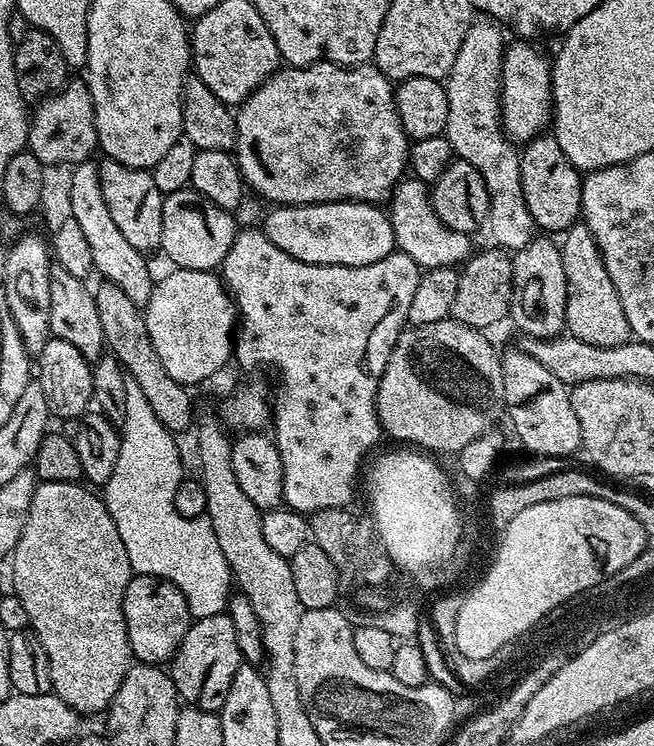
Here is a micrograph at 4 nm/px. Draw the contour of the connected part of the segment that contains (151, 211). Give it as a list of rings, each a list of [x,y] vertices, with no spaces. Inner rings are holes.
[[[107,158],[101,159],[99,166],[102,198],[106,198],[106,207],[110,209],[118,231],[125,236],[126,242],[130,242],[130,246],[134,246],[134,250],[145,254],[151,254],[152,251],[155,253],[162,242],[164,196],[158,190],[158,186],[154,186],[151,171],[122,166],[122,162],[114,162]]]

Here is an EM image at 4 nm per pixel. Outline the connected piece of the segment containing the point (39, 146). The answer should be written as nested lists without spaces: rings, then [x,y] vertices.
[[[69,79],[59,92],[44,97],[35,108],[36,113],[33,111],[30,116],[27,147],[31,149],[34,158],[38,158],[40,164],[75,166],[97,155],[94,102],[83,79]]]

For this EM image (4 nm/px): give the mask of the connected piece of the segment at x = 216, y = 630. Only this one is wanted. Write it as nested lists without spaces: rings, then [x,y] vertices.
[[[227,614],[193,620],[186,638],[182,638],[180,649],[170,661],[170,675],[176,687],[177,697],[185,705],[219,713],[226,702],[226,690],[234,682],[234,674],[242,667],[234,625]]]

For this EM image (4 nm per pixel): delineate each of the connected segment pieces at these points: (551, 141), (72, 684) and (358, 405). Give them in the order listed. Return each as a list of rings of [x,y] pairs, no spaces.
[[[541,134],[523,145],[520,152],[520,169],[522,194],[526,198],[530,218],[534,218],[537,229],[548,234],[563,234],[571,224],[581,219],[580,203],[584,185],[582,173],[572,165],[570,158],[566,158],[566,154],[562,154],[562,146],[558,146],[555,136]]]
[[[40,482],[37,483],[34,490],[34,500],[30,502],[30,514],[24,523],[22,534],[16,543],[16,549],[12,552],[10,563],[12,563],[12,588],[11,591],[22,602],[22,606],[28,615],[28,623],[31,631],[46,646],[46,658],[50,658],[50,682],[52,683],[52,692],[66,706],[70,706],[74,711],[87,714],[87,712],[103,713],[112,704],[114,694],[118,694],[118,686],[126,678],[128,669],[134,663],[130,638],[126,630],[126,618],[124,617],[124,591],[126,586],[132,581],[134,575],[130,566],[130,558],[126,554],[126,545],[122,543],[122,538],[118,534],[118,526],[114,526],[114,518],[110,518],[110,510],[106,510],[103,499],[92,492],[91,487],[77,482]]]
[[[241,227],[218,269],[224,287],[236,303],[238,327],[234,332],[234,360],[244,368],[273,368],[276,371],[274,396],[274,443],[282,458],[284,504],[295,512],[348,508],[356,471],[364,455],[382,437],[376,413],[376,395],[382,370],[390,362],[390,350],[408,324],[410,302],[422,270],[399,250],[370,266],[326,266],[298,262],[278,250],[259,227]]]

